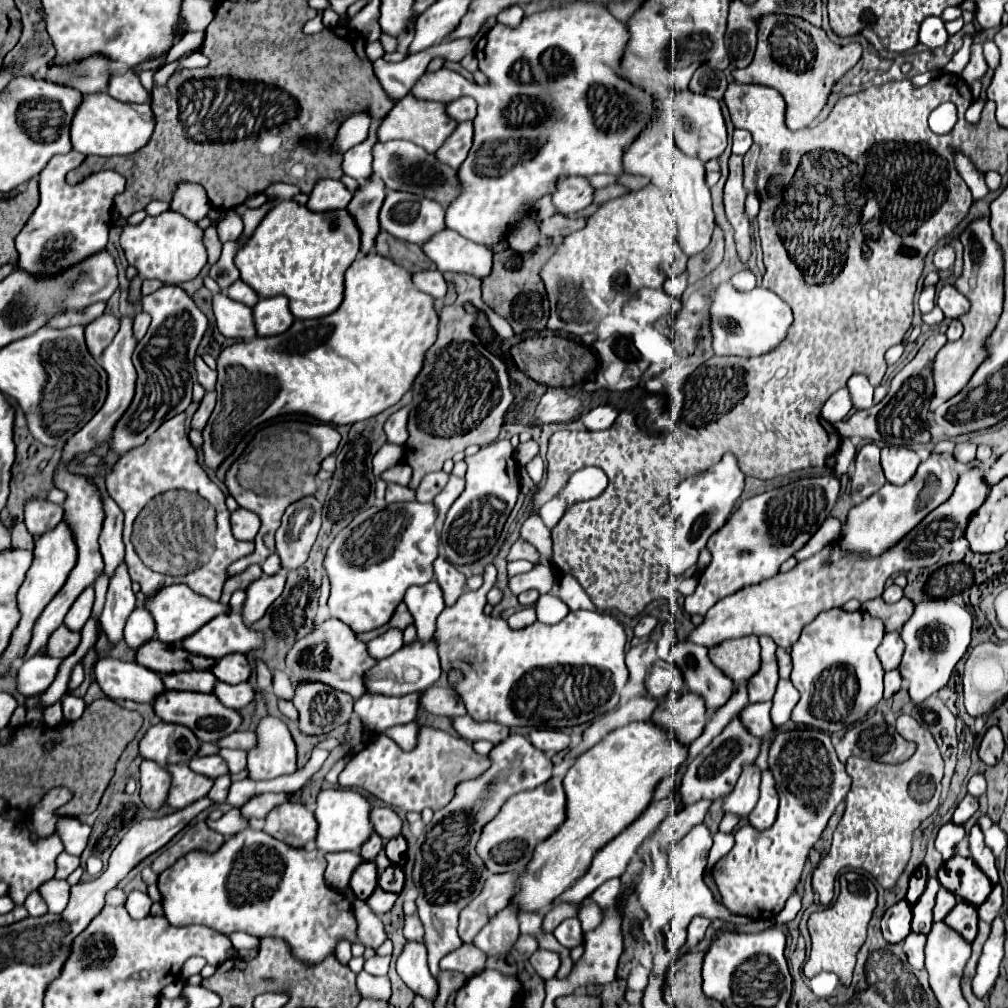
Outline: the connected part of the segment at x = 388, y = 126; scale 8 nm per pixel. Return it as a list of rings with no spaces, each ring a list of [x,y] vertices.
[[[406,95],[404,99],[400,99],[392,111],[386,115],[384,123],[378,129],[378,139],[380,141],[392,141],[392,139],[406,139],[412,141],[420,147],[424,147],[428,153],[436,153],[442,143],[452,135],[452,131],[456,129],[456,121],[448,117],[446,113],[446,105],[444,103],[436,103],[436,101],[420,101],[420,99],[412,99],[412,95]]]

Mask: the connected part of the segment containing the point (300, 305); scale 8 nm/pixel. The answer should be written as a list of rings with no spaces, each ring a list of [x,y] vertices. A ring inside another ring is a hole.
[[[280,201],[278,205],[272,207],[272,211],[262,219],[262,223],[256,227],[252,239],[248,241],[248,245],[244,249],[240,249],[240,253],[236,255],[236,267],[240,269],[240,279],[244,283],[248,283],[260,297],[276,297],[276,295],[286,295],[290,299],[290,311],[296,319],[316,319],[316,317],[326,317],[330,313],[334,313],[342,299],[344,299],[344,273],[350,267],[350,263],[358,257],[360,253],[360,229],[356,225],[356,219],[350,215],[348,209],[336,209],[336,211],[324,211],[324,213],[312,213],[308,207],[296,203],[296,201]]]

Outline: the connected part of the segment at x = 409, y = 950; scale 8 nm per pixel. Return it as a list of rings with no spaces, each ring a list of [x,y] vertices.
[[[406,943],[402,955],[396,961],[396,971],[400,979],[420,997],[434,1001],[438,995],[438,983],[432,977],[426,963],[426,947],[422,943]]]

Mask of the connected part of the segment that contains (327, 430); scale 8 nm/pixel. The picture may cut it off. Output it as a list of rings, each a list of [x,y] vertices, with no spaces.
[[[284,419],[284,421],[272,421],[262,425],[266,429],[272,425],[272,431],[280,435],[280,441],[270,439],[266,431],[258,431],[252,439],[252,445],[240,455],[238,461],[228,469],[226,473],[226,487],[228,493],[236,499],[236,503],[248,511],[254,511],[262,525],[256,535],[256,549],[252,555],[246,555],[232,563],[228,569],[228,575],[242,573],[248,565],[252,563],[262,563],[268,555],[274,553],[274,533],[280,527],[280,519],[286,511],[288,505],[300,501],[302,497],[316,495],[318,485],[316,485],[316,475],[320,471],[320,461],[324,461],[328,455],[332,455],[340,443],[340,433],[336,427],[328,423],[308,423],[308,421],[298,421],[298,419]]]

